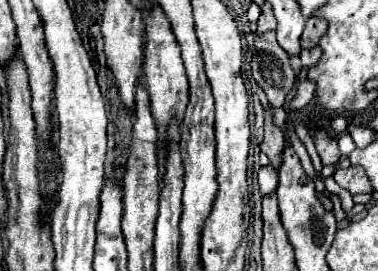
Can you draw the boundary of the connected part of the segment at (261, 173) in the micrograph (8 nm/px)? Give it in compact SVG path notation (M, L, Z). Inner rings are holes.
M268 164L268 166L262 166L258 170L258 184L260 184L260 192L262 194L270 194L276 190L278 186L278 176L276 176L276 170Z

